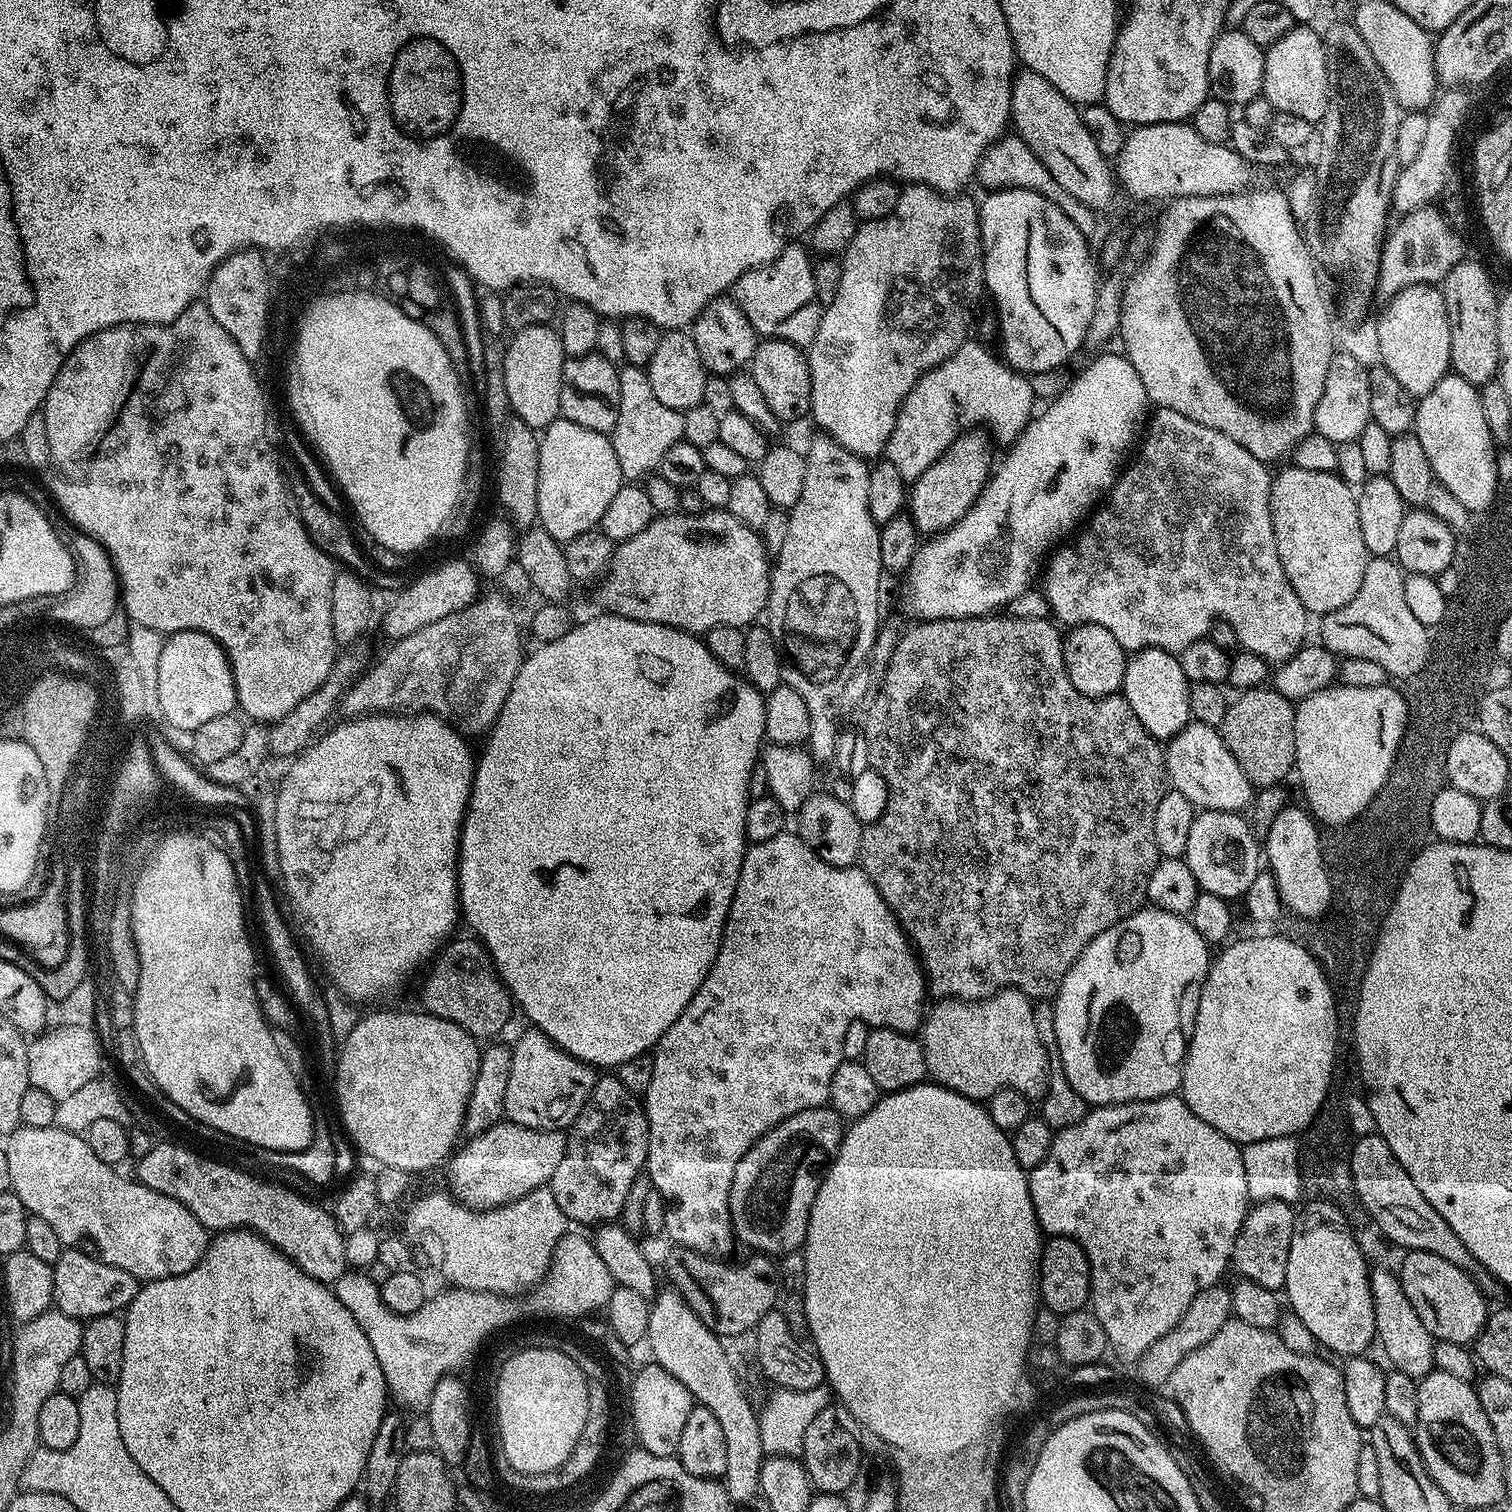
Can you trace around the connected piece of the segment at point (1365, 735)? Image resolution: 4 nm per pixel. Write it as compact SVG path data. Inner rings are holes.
M1387 683L1353 688L1333 686L1318 690L1318 694L1310 694L1310 698L1299 701L1295 709L1294 772L1297 777L1300 775L1300 784L1304 787L1303 803L1321 825L1351 824L1367 810L1391 773L1407 726L1408 701L1405 693L1395 692Z

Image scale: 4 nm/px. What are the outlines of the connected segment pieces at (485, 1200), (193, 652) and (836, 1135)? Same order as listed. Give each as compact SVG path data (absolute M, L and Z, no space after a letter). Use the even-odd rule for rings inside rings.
M511 1122L490 1126L490 1130L471 1137L467 1143L447 1165L447 1187L461 1204L477 1210L513 1204L518 1198L545 1187L568 1149L568 1137L563 1131L547 1132Z
M173 632L165 639L162 646L162 658L158 658L158 682L154 699L157 702L159 715L172 728L191 734L198 726L210 722L210 718L222 718L237 707L234 674L228 661L228 655L214 638L205 632Z
M831 1107L811 1108L794 1114L784 1120L757 1140L755 1146L736 1163L734 1182L730 1186L730 1218L735 1239L749 1244L752 1250L769 1257L784 1256L803 1245L808 1233L810 1210L814 1206L814 1198L822 1186L828 1167L836 1159L836 1149L846 1131L842 1117L832 1111Z

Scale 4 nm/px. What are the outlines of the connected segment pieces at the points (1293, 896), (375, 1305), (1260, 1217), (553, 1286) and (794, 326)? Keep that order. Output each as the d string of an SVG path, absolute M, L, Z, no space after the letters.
M1289 806L1274 818L1268 835L1262 844L1267 867L1280 891L1280 901L1285 909L1296 916L1316 920L1334 900L1334 882L1324 863L1322 832L1317 821L1303 807Z
M349 1270L342 1278L338 1278L334 1285L334 1291L338 1302L354 1314L358 1326L370 1338L370 1346L374 1346L374 1354L382 1366L384 1376L388 1380L388 1390L393 1401L404 1408L410 1404L423 1404L432 1391L432 1385L436 1382L441 1372L446 1372L452 1365L459 1364L472 1351L476 1340L480 1339L481 1333L488 1332L492 1325L504 1324L509 1318L516 1316L516 1305L508 1304L488 1296L473 1296L467 1293L452 1293L442 1296L435 1293L431 1298L425 1299L423 1306L414 1314L399 1316L394 1314L382 1302L380 1297L380 1285L374 1283L363 1271Z
M1281 1200L1253 1203L1234 1242L1231 1267L1237 1268L1243 1279L1258 1282L1258 1286L1273 1290L1283 1289L1286 1282L1286 1262L1290 1262L1290 1238L1294 1238L1296 1218L1293 1205Z
M576 1230L564 1233L552 1256L552 1265L548 1268L552 1273L550 1283L544 1288L543 1294L538 1298L536 1308L539 1311L559 1313L584 1312L591 1317L600 1308L607 1309L610 1294L614 1287L610 1270L606 1270L606 1262L598 1258L598 1250L591 1239L579 1236Z
M796 242L789 244L769 264L742 274L732 285L730 296L761 337L807 346L814 342L814 334L818 334L822 308L814 302L813 257L807 247L799 248L798 245Z

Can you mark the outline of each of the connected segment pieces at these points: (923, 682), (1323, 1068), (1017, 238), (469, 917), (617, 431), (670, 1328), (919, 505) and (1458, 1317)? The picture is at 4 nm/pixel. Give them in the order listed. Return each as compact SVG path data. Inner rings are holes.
M989 614L967 620L927 620L912 626L916 628L910 629L905 636L903 634L897 639L892 657L882 672L884 681L881 682L880 689L877 690L876 697L873 698L872 705L869 706L868 713L864 716L864 725L862 725L862 731L866 738L868 763L878 774L882 774L882 782L886 782L888 801L882 818L878 818L878 822L867 825L860 833L858 864L859 867L864 869L864 873L870 878L870 882L874 882L878 894L882 894L888 908L895 914L896 920L904 929L904 935L908 937L920 961L927 991L931 995L933 992L936 998L987 1000L989 996L1001 992L1003 988L1016 988L1029 998L1055 997L1056 992L1062 986L1062 978L1066 978L1070 966L1074 966L1074 962L1082 954L1082 950L1086 950L1088 943L1094 938L1098 938L1098 934L1110 930L1110 926L1114 926L1119 920L1125 920L1130 914L1140 911L1148 894L1150 874L1154 874L1157 863L1161 859L1158 846L1154 842L1154 814L1158 810L1158 802L1162 802L1166 791L1166 781L1168 780L1166 752L1161 741L1154 739L1142 726L1142 722L1138 722L1138 714L1134 714L1134 710L1130 710L1130 706L1124 701L1123 695L1104 696L1100 700L1095 700L1089 696L1083 696L1078 690L1074 690L1074 682L1070 682L1070 678L1066 674L1062 632L1059 632L1061 629L1051 619L1023 620L1022 618L1014 618L1010 614L1004 615L1005 617L1000 615L1004 614Z
M1252 936L1249 940L1231 944L1223 949L1225 952L1217 960L1215 957L1211 961L1208 976L1200 991L1196 1021L1192 1035L1188 1037L1188 1053L1184 1056L1184 1077L1180 1080L1182 1099L1188 1103L1190 1110L1194 1110L1194 1114L1198 1114L1198 1118L1202 1118L1202 1122L1214 1126L1214 1130L1241 1146L1262 1142L1266 1138L1296 1136L1321 1115L1323 1108L1320 1107L1328 1096L1328 1087L1332 1084L1332 1067L1336 1064L1336 1000L1324 974L1325 965L1305 945L1304 949L1300 944L1291 944L1284 936Z
M1002 188L987 195L978 204L980 237L984 247L984 287L996 303L996 320L1000 323L999 355L1013 372L1052 372L1079 350L1080 343L1085 343L1091 326L1098 287L1093 249L1078 226L1042 194L1025 188Z
M600 614L596 624L579 625L578 630L566 634L564 640L539 645L537 652L527 653L526 659L521 663L518 674L514 678L514 686L510 686L510 694L506 694L506 702L502 706L500 716L490 729L488 741L484 744L484 753L479 753L476 760L476 773L472 779L472 793L468 799L468 809L464 812L464 826L460 829L460 859L458 867L458 882L460 883L460 910L463 923L473 928L481 944L488 950L492 958L492 965L500 976L500 980L508 988L515 1007L524 1011L524 1016L531 1027L545 1032L551 1040L564 1052L569 1052L574 1058L583 1060L600 1070L616 1070L620 1065L630 1062L630 1058L651 1053L656 1043L678 1022L682 1010L690 1006L690 998L698 994L710 966L720 949L720 939L724 933L724 923L730 910L730 902L734 898L734 890L738 886L738 874L742 870L742 862L746 851L746 810L749 806L748 787L750 774L758 767L762 756L762 745L765 743L764 713L765 697L757 692L747 679L741 678L735 671L728 669L710 654L699 635L683 632L665 624L638 624L635 622L622 622L621 617L615 614Z
M625 363L618 371L618 422L616 428L610 433L614 446L614 454L618 454L618 466L622 470L625 481L640 482L651 477L659 469L666 450L684 439L684 413L674 410L670 406L662 406L654 390L650 386L650 378L643 367Z
M666 1288L657 1293L651 1303L650 1322L648 1323L647 1344L650 1344L655 1363L673 1374L688 1390L693 1399L703 1407L711 1410L718 1422L721 1423L722 1434L726 1439L726 1474L724 1485L729 1501L733 1504L746 1504L757 1499L760 1491L761 1466L766 1458L761 1440L759 1413L753 1408L722 1344L723 1341L715 1332L709 1330L708 1325L697 1312L688 1304L685 1297L672 1288Z
M968 432L947 448L918 478L910 488L910 515L917 533L939 534L953 528L964 517L966 510L974 506L978 494L988 482L994 468L991 439L986 440L979 432Z
M1409 1251L1405 1256L1408 1257L1398 1267L1400 1285L1433 1341L1471 1345L1484 1329L1490 1311L1480 1285L1471 1274L1454 1266L1454 1262L1446 1262L1446 1258L1438 1258L1438 1254Z

